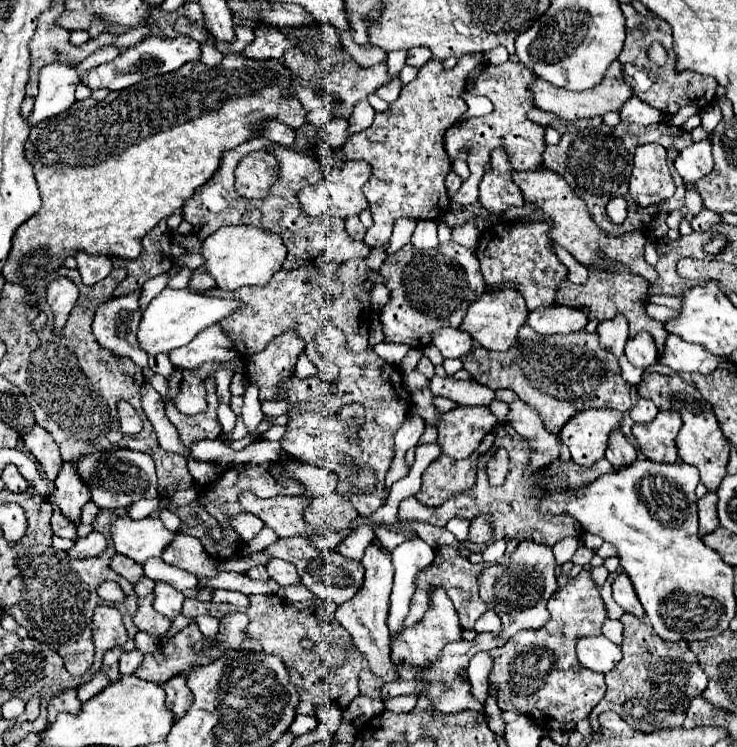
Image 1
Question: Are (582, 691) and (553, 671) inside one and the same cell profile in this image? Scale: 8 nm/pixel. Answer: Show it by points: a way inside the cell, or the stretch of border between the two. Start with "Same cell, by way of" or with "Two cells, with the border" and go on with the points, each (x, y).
Same cell, by way of (567, 683)

